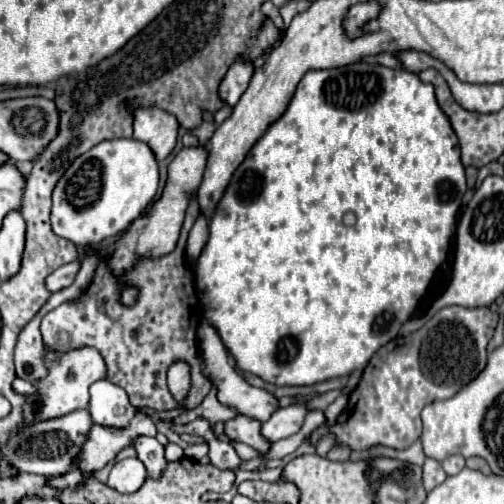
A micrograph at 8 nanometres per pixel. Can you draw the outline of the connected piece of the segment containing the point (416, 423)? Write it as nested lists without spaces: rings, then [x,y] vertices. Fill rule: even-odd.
[[[440,308],[422,330],[406,338],[406,352],[400,352],[396,344],[380,348],[366,366],[336,422],[332,426],[328,422],[320,424],[306,440],[316,446],[320,438],[332,434],[336,446],[348,446],[350,450],[368,450],[372,446],[390,446],[396,450],[408,448],[422,434],[422,408],[438,396],[452,398],[462,388],[462,372],[466,386],[486,368],[486,346],[494,334],[498,318],[498,312],[492,312],[490,308]]]

